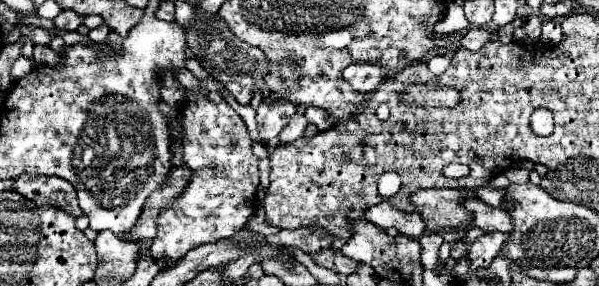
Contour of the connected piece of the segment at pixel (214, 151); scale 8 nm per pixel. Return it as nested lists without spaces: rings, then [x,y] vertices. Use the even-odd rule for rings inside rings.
[[[204,81],[208,95],[198,93],[196,89],[188,89],[190,105],[182,113],[182,127],[184,127],[184,165],[192,169],[192,181],[184,189],[184,193],[158,215],[158,235],[150,245],[150,257],[162,261],[164,267],[174,265],[180,261],[190,249],[196,249],[202,243],[214,243],[218,239],[232,237],[236,231],[244,229],[248,217],[256,211],[256,189],[260,185],[258,179],[258,159],[252,153],[252,139],[246,131],[242,117],[224,101],[220,95],[220,83]]]

